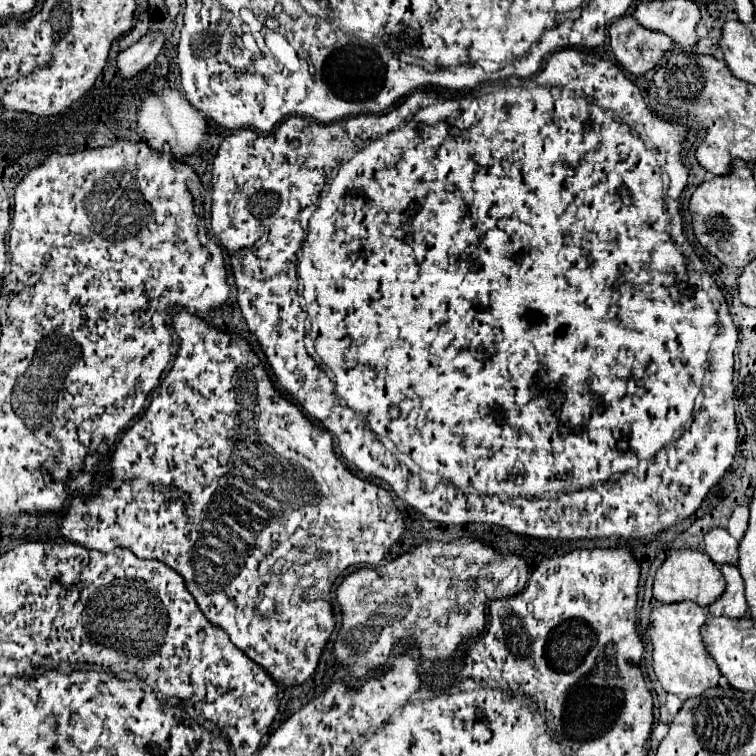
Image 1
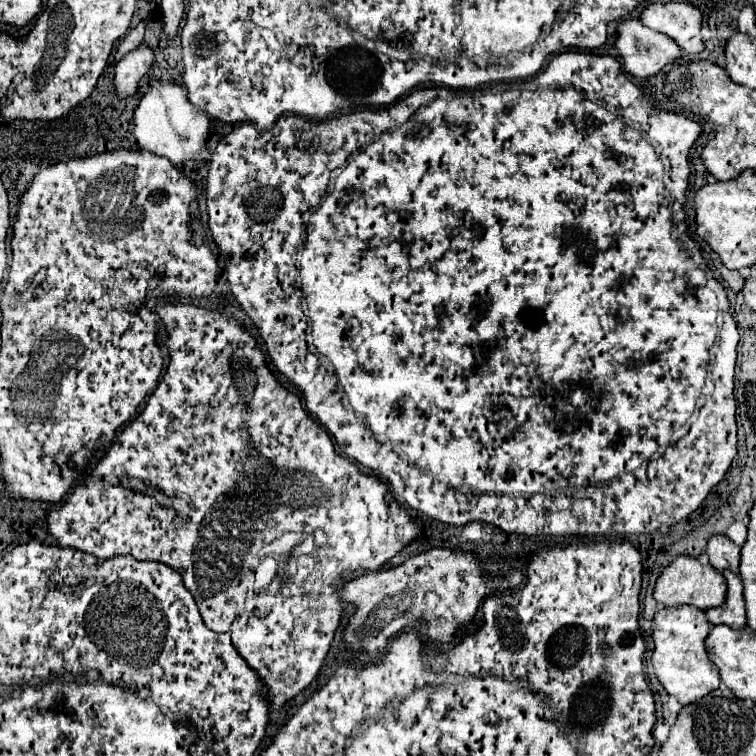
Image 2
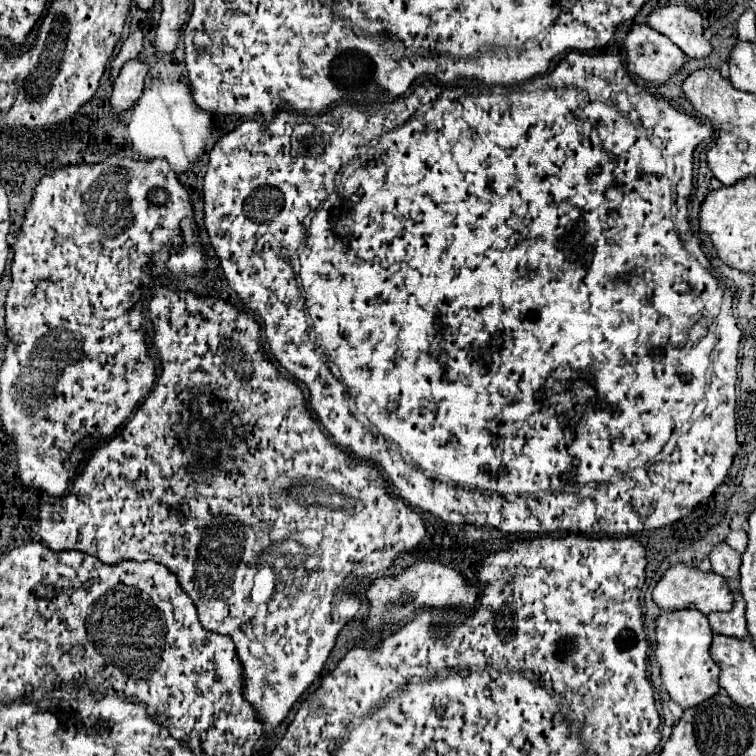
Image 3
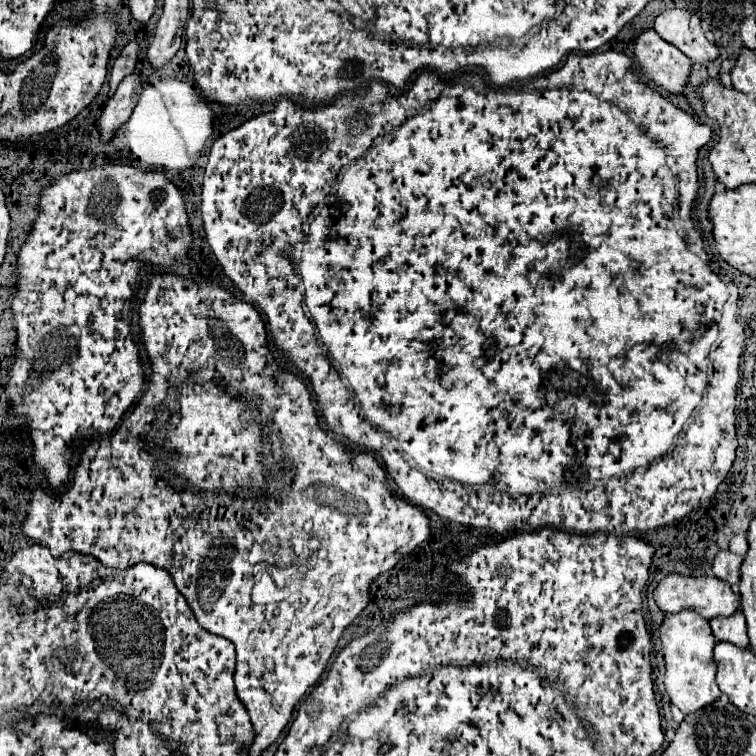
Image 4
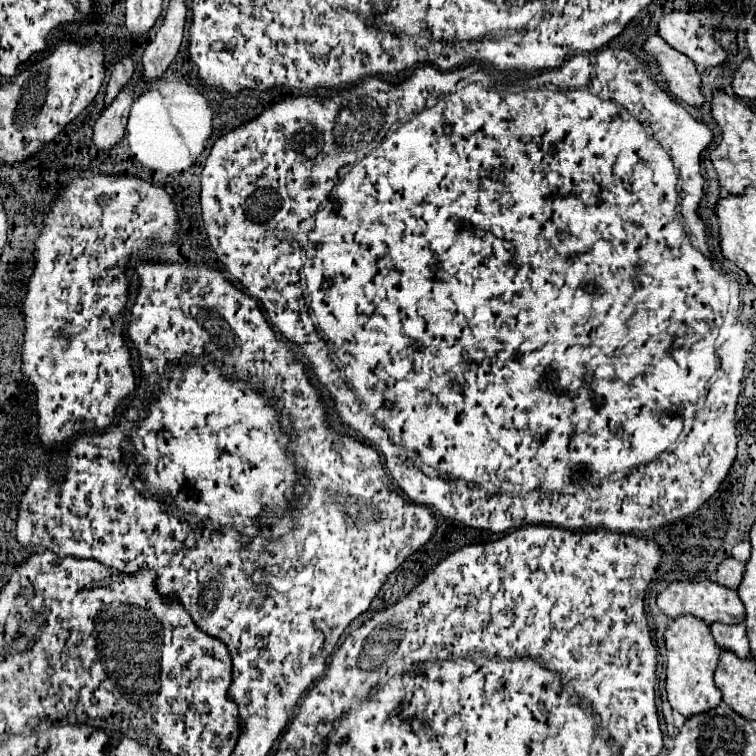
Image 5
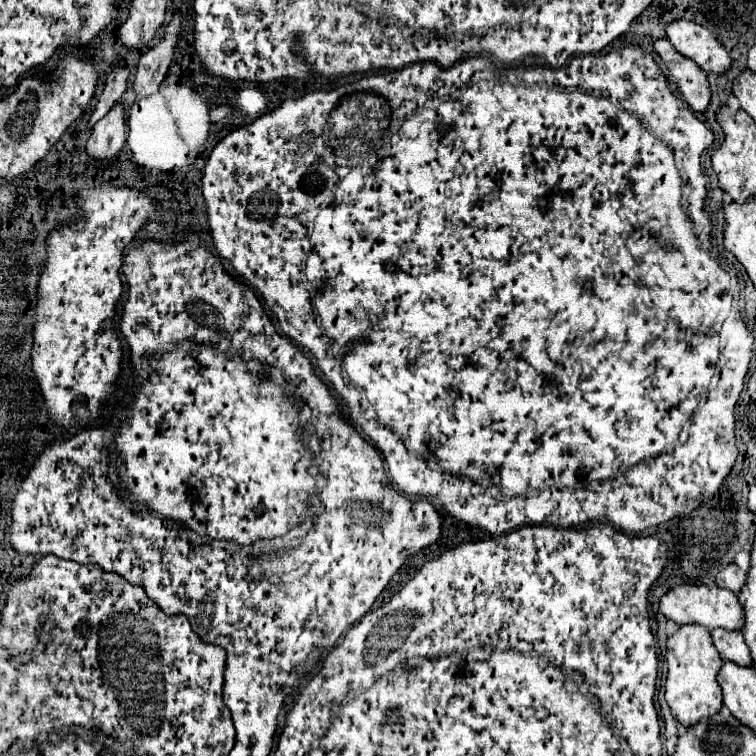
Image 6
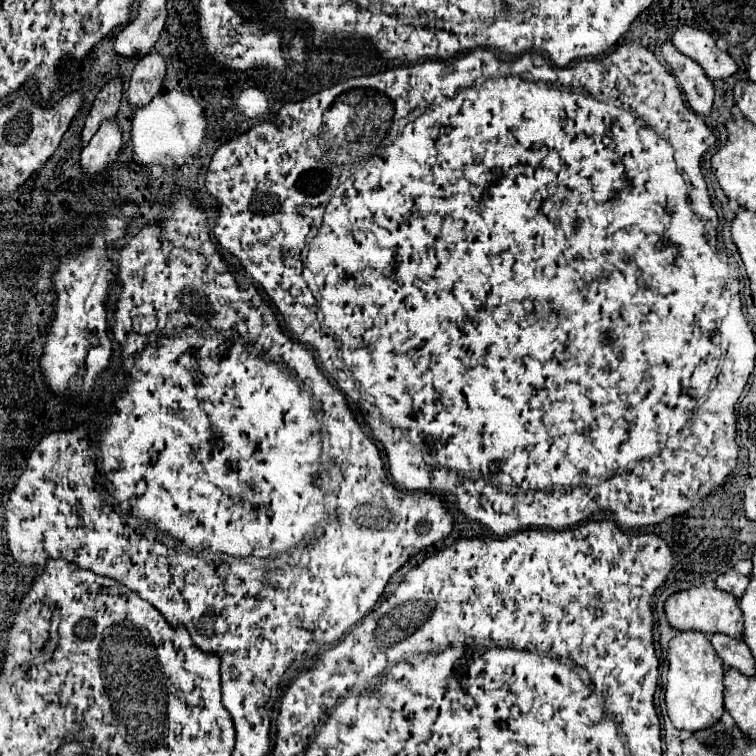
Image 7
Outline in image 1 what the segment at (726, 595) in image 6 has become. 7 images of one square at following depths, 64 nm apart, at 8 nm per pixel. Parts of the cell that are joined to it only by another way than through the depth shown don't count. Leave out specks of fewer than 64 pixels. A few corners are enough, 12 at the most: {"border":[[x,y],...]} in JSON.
{"border":[[674,550],[656,570],[664,604],[710,606],[724,592],[704,552]]}

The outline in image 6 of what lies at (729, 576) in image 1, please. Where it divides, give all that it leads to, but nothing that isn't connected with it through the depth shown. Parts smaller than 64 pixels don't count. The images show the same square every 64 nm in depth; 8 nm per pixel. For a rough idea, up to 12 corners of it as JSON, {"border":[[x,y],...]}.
{"border":[[712,630],[722,660],[752,664],[742,630]]}

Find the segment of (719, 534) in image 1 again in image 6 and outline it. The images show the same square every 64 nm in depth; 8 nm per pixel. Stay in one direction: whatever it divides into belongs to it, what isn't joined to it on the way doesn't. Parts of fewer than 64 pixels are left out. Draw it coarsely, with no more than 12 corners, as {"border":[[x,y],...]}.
{"border":[[728,564],[716,576],[720,588],[742,590],[746,572]]}

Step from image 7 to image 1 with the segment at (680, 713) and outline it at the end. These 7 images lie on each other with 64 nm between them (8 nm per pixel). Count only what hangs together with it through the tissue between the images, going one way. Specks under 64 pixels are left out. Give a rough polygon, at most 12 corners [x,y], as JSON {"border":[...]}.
{"border":[[658,604],[648,634],[654,674],[680,700],[718,686],[700,638],[706,610]]}

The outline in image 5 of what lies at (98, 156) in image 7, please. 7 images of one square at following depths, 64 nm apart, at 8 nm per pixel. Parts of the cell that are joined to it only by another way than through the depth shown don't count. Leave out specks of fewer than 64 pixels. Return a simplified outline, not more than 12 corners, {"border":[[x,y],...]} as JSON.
{"border":[[124,86],[98,116],[94,138],[106,150],[122,140],[136,92]]}

